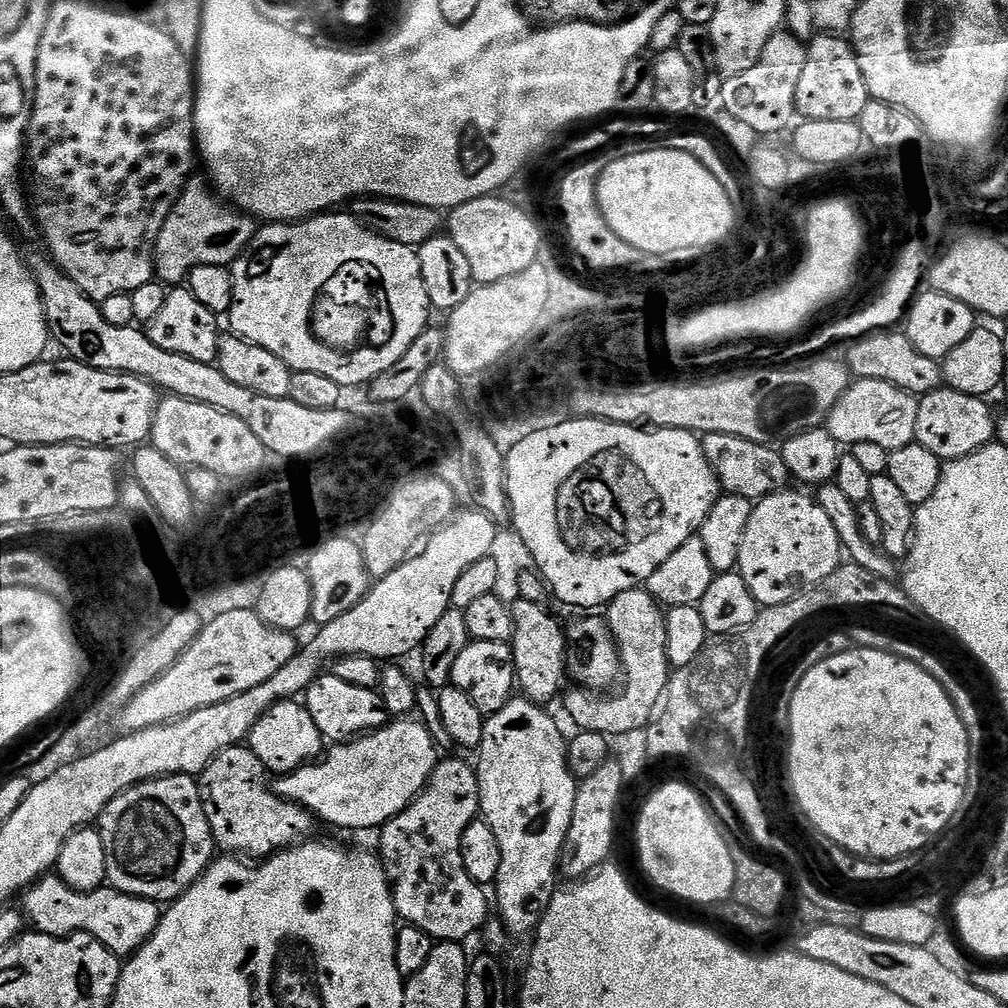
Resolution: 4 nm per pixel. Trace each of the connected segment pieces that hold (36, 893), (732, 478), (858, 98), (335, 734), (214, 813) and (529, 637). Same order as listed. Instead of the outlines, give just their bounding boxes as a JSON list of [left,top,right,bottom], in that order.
[[22,874,162,958],[700,433,790,502],[796,34,870,121],[302,674,390,742],[200,746,313,858],[511,598,570,705]]

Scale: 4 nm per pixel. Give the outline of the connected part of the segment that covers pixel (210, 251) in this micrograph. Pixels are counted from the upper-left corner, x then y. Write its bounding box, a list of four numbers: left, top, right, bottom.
[155,179,258,286]

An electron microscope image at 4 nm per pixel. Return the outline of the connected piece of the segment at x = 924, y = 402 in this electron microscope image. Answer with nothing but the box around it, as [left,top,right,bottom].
[915,386,996,462]

